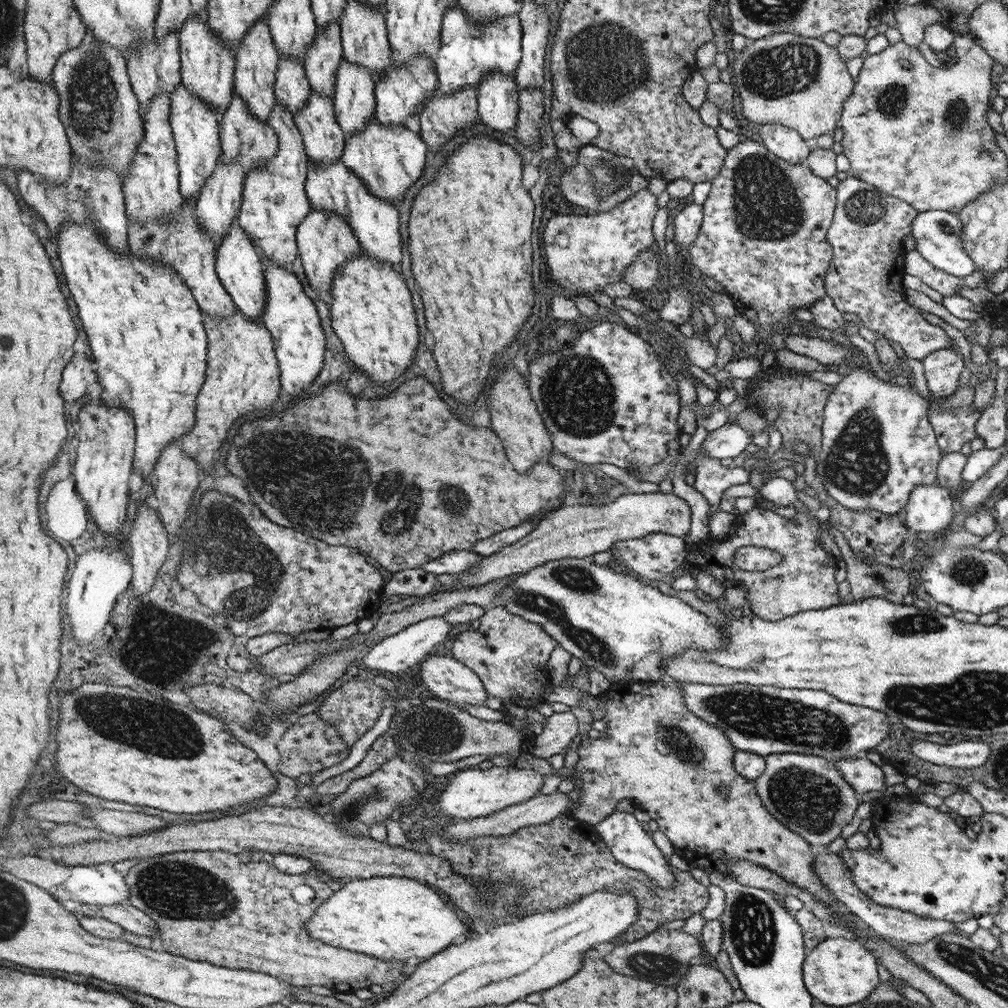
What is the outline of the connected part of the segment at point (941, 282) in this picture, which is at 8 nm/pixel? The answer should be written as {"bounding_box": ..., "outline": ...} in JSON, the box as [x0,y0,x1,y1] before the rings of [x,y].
{"bounding_box":[903,248,985,296],"outline":[[[907,248],[905,252],[905,258],[903,258],[903,264],[905,264],[905,274],[911,274],[911,276],[917,276],[921,278],[923,284],[927,284],[929,288],[933,288],[935,292],[939,292],[941,296],[953,296],[957,292],[959,286],[969,286],[969,288],[977,288],[985,274],[981,270],[975,270],[973,274],[969,274],[967,278],[955,278],[951,274],[945,274],[943,270],[933,270],[917,252],[913,252],[911,248]]]}

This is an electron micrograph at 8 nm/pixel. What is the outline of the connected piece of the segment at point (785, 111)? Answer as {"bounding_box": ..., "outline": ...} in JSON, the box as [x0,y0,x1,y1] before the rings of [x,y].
{"bounding_box":[729,32,855,144],"outline":[[[785,32],[763,40],[747,40],[741,52],[731,54],[729,74],[731,86],[735,86],[739,96],[741,116],[749,126],[779,124],[795,130],[807,144],[813,144],[823,134],[833,134],[837,120],[843,118],[843,106],[855,88],[833,46],[823,44],[821,38]]]}

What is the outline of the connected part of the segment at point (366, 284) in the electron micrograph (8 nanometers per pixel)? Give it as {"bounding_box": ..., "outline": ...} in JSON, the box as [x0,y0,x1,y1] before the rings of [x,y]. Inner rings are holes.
{"bounding_box":[331,250,419,386],"outline":[[[359,250],[357,258],[339,266],[333,278],[331,296],[331,326],[347,358],[355,368],[367,372],[365,376],[371,382],[381,386],[393,384],[415,358],[419,338],[411,292],[401,274],[391,264],[373,262]]]}

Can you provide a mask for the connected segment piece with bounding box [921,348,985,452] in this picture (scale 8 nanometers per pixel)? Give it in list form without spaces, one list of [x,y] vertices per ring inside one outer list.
[[[937,350],[937,352],[931,352],[929,356],[925,356],[923,360],[923,370],[925,370],[925,380],[927,380],[927,388],[929,388],[929,422],[933,426],[933,432],[935,432],[935,438],[937,438],[937,444],[939,444],[939,450],[941,452],[959,452],[961,444],[965,442],[971,442],[973,438],[979,438],[975,434],[975,424],[977,424],[977,418],[981,416],[981,412],[985,408],[979,408],[979,406],[967,406],[963,410],[949,410],[949,412],[939,412],[937,414],[937,408],[935,404],[941,404],[945,402],[945,398],[953,396],[953,394],[959,394],[955,388],[957,388],[957,380],[959,380],[959,374],[963,370],[963,358],[961,354],[953,352],[953,350]]]

